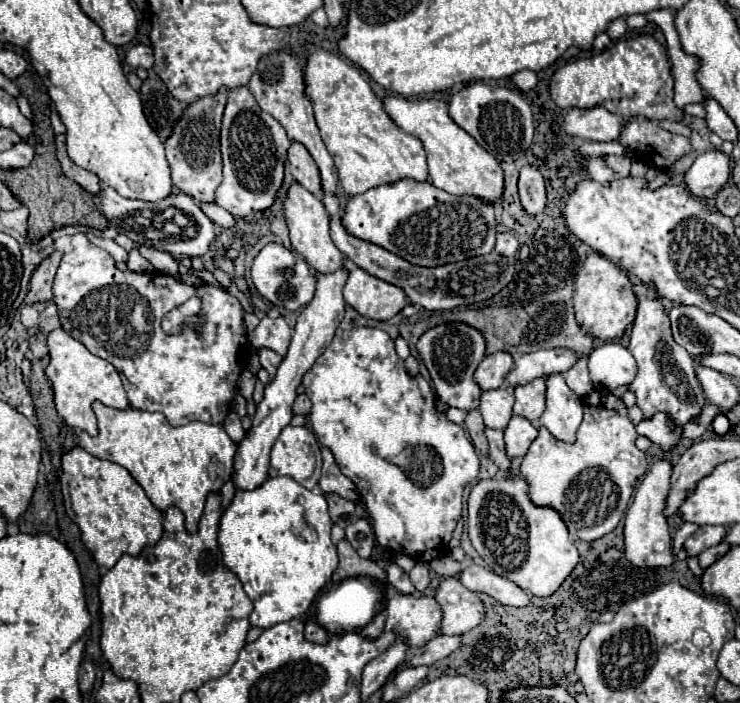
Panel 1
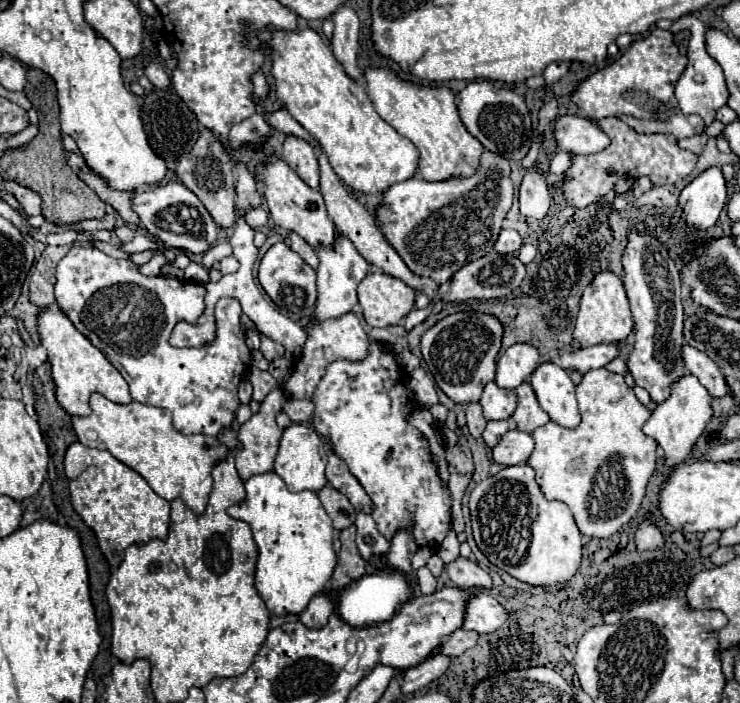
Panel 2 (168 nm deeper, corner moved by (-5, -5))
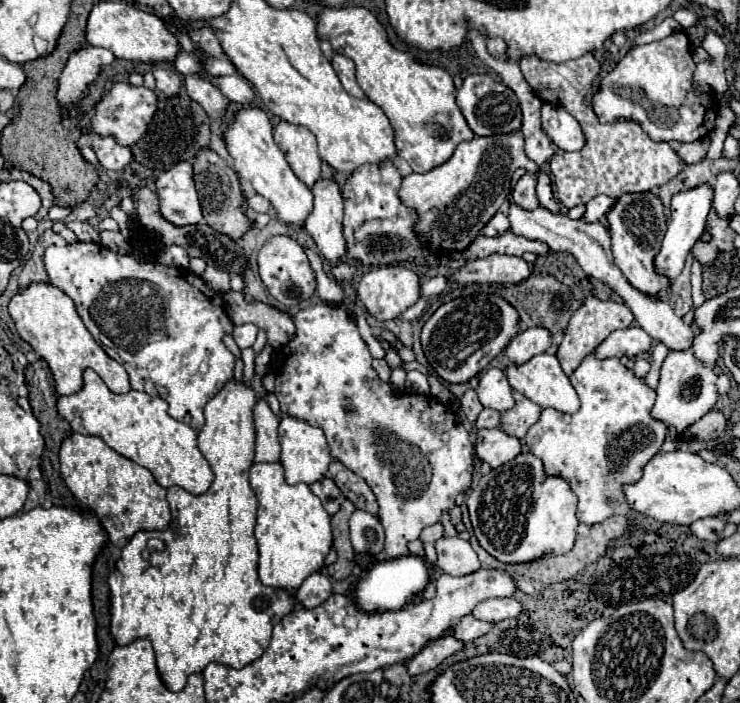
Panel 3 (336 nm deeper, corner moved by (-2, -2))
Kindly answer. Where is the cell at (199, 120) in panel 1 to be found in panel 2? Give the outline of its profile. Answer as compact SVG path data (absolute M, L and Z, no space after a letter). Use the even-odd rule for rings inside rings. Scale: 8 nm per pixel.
M203 128L199 140L195 142L193 150L189 154L183 154L177 168L177 178L197 194L197 198L203 202L211 218L221 228L231 228L235 224L235 176L233 176L233 162L231 156L225 152L223 144L217 140L217 136Z

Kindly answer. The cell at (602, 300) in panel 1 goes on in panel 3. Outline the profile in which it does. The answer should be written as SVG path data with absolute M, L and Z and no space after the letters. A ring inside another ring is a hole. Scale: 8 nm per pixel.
M588 295L584 299L584 305L580 309L574 311L574 315L570 317L568 321L568 327L566 327L566 333L564 333L564 339L558 347L558 361L564 369L566 375L574 373L578 369L578 365L582 363L582 359L586 355L590 355L612 331L616 329L626 329L634 323L634 315L632 311L624 305L624 303L618 303L618 301L612 301L612 299L600 299L596 295Z

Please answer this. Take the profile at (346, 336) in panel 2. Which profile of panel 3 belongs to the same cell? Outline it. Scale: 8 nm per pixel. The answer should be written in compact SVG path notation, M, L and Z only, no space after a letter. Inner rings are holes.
M316 303L304 307L292 315L296 325L296 337L282 349L276 349L274 363L262 379L268 393L274 393L280 401L282 413L302 419L314 427L322 427L330 455L342 461L350 471L360 475L374 491L380 505L380 521L386 531L388 557L408 555L408 543L420 537L426 525L440 521L442 511L454 507L454 499L460 491L472 483L474 469L474 445L462 425L458 425L456 413L450 405L426 395L396 395L392 383L378 379L372 369L372 355L368 345L358 333L354 315L342 303Z

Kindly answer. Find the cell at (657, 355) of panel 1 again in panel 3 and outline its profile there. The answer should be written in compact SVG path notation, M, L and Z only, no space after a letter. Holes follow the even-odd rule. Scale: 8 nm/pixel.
M632 193L622 195L618 203L608 211L610 235L612 235L612 253L614 261L628 279L628 283L646 293L646 295L664 295L670 291L670 279L658 273L654 259L660 253L660 243L666 233L666 219L662 213L662 201L656 195Z

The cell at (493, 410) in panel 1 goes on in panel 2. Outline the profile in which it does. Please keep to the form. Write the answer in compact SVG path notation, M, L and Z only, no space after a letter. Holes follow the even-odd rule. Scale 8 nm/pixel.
M489 382L483 388L479 402L483 406L483 416L487 420L507 420L517 408L517 394L515 390L505 390L499 388L495 382Z

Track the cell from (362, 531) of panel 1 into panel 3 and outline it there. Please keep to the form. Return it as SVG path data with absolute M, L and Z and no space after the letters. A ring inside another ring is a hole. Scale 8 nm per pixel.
M356 509L350 517L350 539L356 553L378 555L384 549L384 529L380 519Z

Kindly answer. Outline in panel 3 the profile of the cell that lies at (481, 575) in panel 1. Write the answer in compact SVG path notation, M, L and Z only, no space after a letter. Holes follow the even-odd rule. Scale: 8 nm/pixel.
M442 537L436 541L438 551L438 569L442 569L448 575L470 575L480 569L478 555L470 547L468 541L460 537Z

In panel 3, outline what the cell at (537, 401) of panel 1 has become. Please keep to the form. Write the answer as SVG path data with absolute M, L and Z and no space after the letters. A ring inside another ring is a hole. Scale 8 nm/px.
M514 391L514 401L516 401L516 405L512 409L508 409L506 413L502 413L502 429L512 437L522 439L526 435L528 427L538 421L542 407L518 391Z

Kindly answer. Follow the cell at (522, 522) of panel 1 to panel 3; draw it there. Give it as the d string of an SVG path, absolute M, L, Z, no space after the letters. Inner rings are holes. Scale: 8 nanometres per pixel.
M522 453L514 461L482 475L468 493L474 535L482 549L502 563L530 563L544 555L564 555L576 541L576 497L560 477L546 477L542 461Z

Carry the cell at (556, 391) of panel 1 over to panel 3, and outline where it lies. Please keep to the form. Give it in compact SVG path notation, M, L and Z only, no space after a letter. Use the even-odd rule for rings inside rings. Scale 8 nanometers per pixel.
M540 353L540 355L534 355L524 365L508 365L506 375L508 375L508 381L510 381L514 391L520 391L530 401L538 403L542 409L550 407L550 409L556 409L556 411L562 411L562 413L576 413L578 407L580 407L578 395L576 395L574 387L570 385L566 373L562 371L562 367L560 367L560 363L554 355Z

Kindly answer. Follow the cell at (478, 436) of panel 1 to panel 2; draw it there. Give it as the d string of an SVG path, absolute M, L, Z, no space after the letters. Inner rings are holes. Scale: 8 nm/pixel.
M479 402L467 404L467 406L465 406L465 412L467 412L467 428L469 428L471 436L473 436L473 438L481 438L481 432L483 432L485 426L487 426L487 420L485 420L483 414L481 414L481 404L479 404Z

